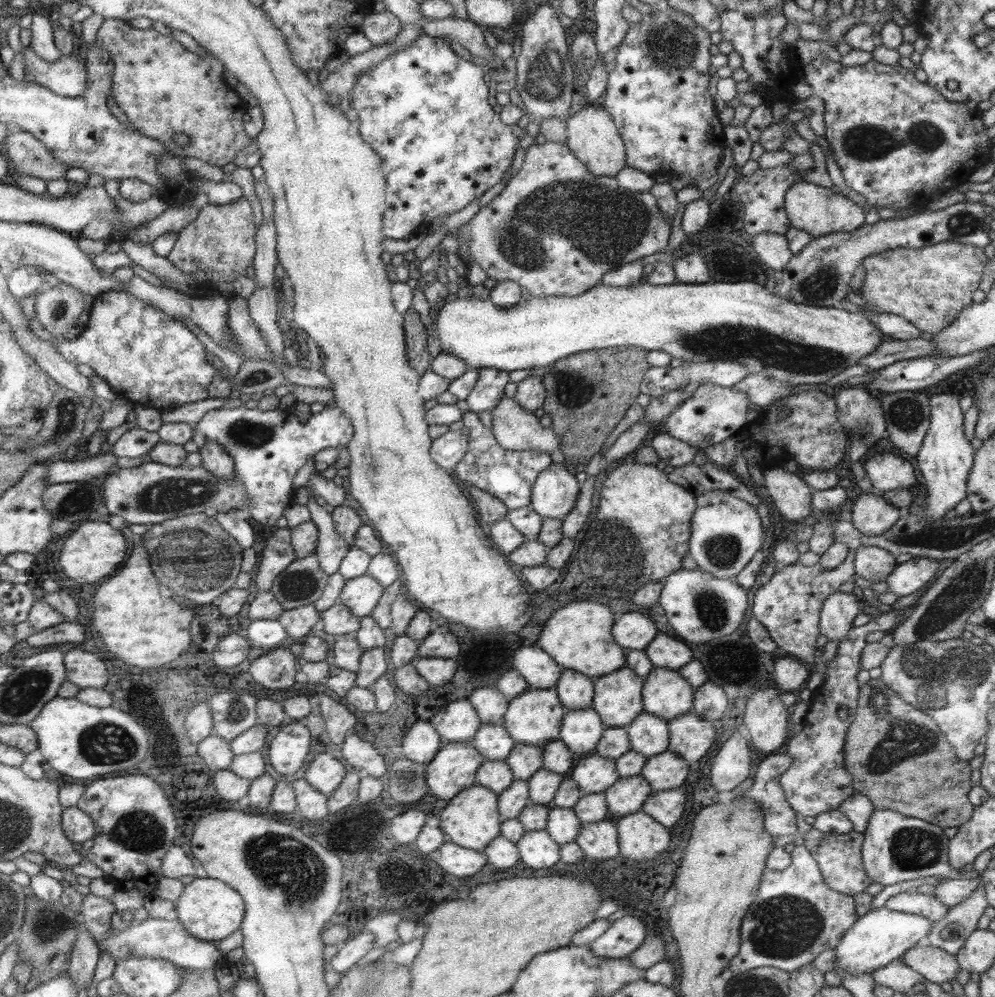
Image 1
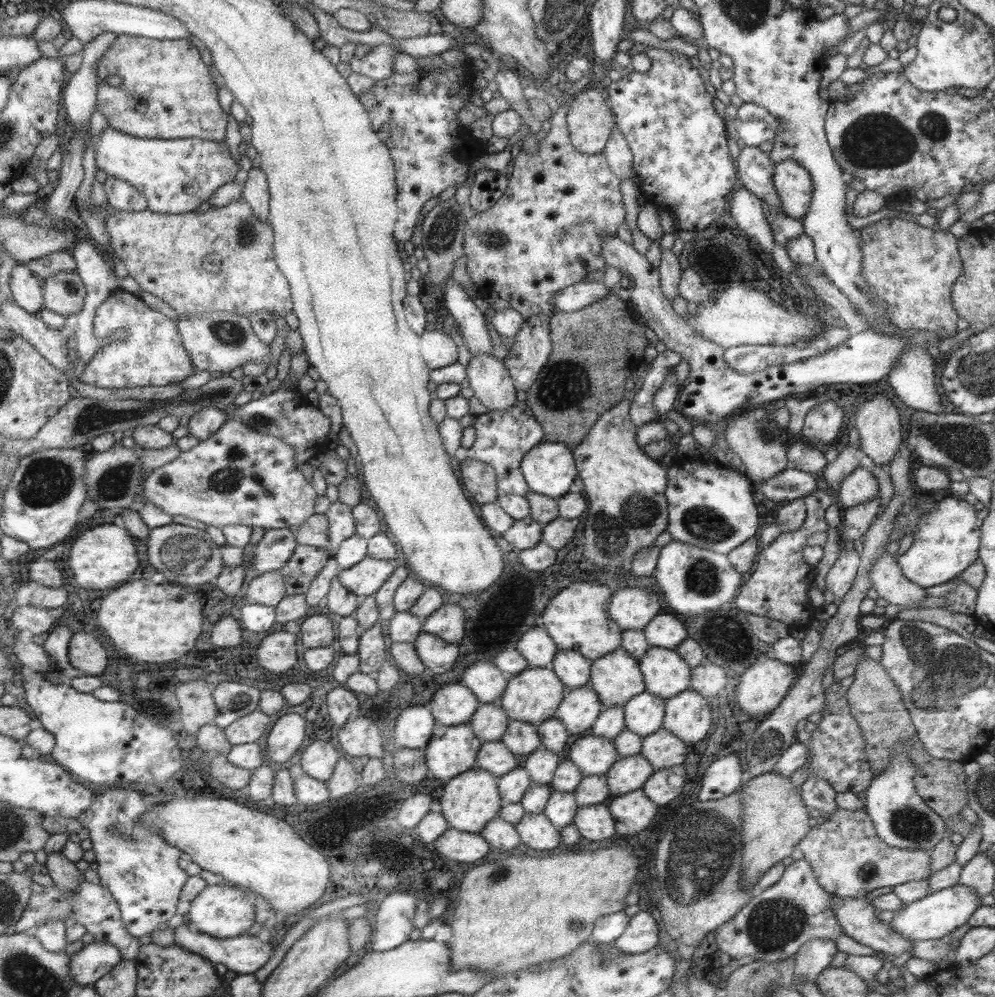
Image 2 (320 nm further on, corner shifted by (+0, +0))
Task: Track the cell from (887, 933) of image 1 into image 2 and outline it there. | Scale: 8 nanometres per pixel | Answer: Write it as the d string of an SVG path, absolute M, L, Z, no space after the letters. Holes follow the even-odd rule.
M955 884L949 888L941 889L919 900L911 902L903 910L895 912L888 924L893 931L899 933L907 940L927 940L945 938L955 928L963 926L969 921L970 915L979 907L975 888Z

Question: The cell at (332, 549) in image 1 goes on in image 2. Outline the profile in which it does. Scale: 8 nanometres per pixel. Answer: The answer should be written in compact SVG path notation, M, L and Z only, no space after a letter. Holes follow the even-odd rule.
M333 502L324 515L328 520L328 537L332 554L338 549L339 543L355 532L354 518L351 507L341 502Z

